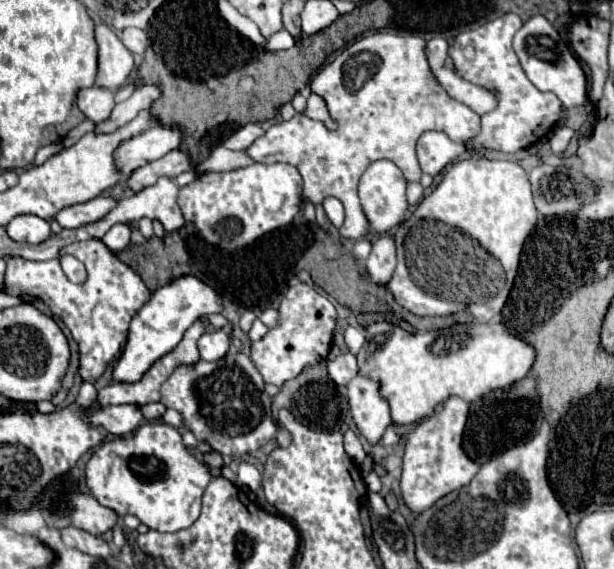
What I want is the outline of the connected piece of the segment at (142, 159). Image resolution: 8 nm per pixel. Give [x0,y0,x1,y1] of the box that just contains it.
[115,125,183,175]

